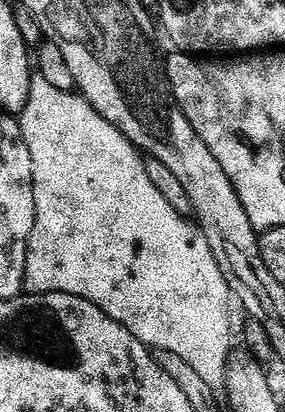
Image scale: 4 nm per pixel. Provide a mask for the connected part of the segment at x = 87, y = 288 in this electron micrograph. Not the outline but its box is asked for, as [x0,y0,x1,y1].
[18,75,234,390]

